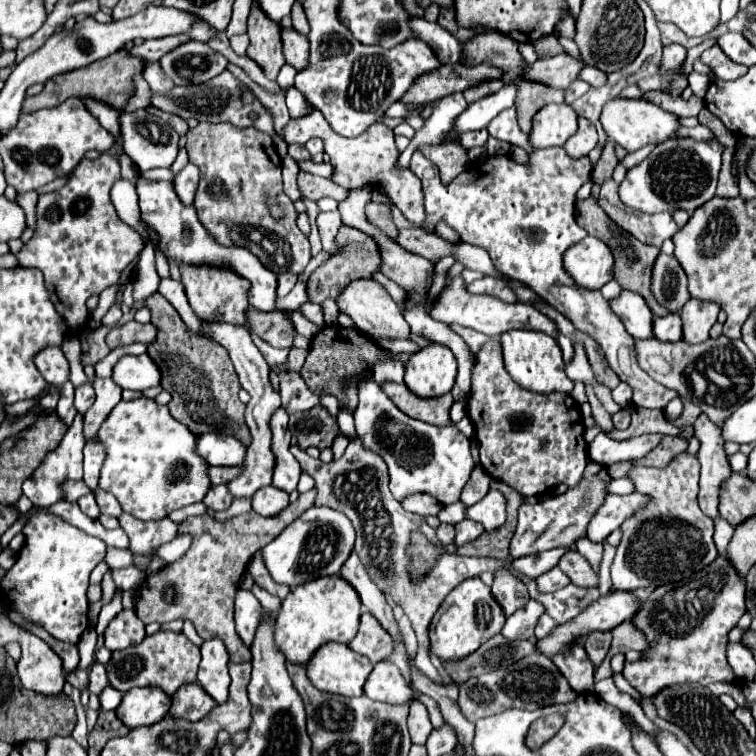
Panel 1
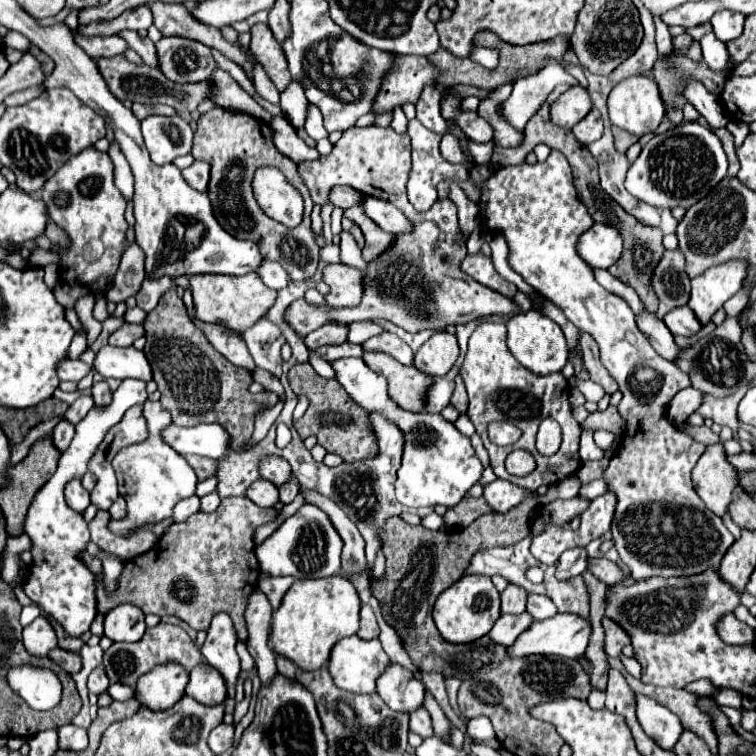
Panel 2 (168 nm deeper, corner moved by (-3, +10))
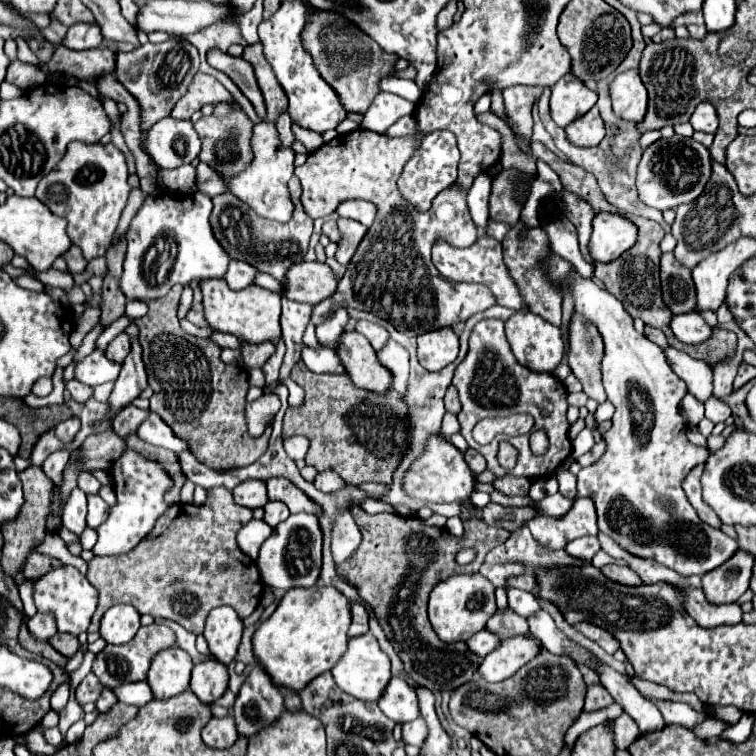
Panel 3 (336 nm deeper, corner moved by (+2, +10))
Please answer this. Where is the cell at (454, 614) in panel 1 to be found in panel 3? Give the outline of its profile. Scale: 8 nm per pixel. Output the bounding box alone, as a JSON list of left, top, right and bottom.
[428,574,496,642]

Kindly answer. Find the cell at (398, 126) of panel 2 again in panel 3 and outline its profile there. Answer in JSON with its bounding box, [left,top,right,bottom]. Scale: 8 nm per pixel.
[362,92,414,134]

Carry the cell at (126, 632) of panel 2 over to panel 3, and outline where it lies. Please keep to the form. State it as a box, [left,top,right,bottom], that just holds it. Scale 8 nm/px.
[100,604,140,644]

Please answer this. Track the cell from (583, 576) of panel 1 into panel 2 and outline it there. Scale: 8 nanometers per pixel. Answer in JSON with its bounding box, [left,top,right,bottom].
[589,558,625,586]

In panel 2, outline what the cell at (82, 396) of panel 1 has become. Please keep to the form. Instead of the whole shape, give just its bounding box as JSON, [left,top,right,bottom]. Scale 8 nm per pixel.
[63,396,93,424]

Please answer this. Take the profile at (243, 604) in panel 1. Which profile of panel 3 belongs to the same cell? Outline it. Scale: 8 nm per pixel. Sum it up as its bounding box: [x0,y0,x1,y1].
[232,664,284,736]

